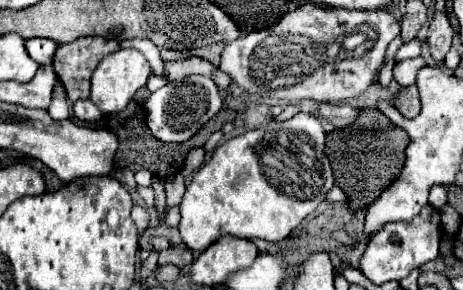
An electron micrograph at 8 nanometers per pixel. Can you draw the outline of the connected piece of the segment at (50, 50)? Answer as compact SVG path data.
M30 38L30 40L26 40L26 50L38 64L52 62L56 48L58 48L58 44L54 40L48 40L48 38Z

